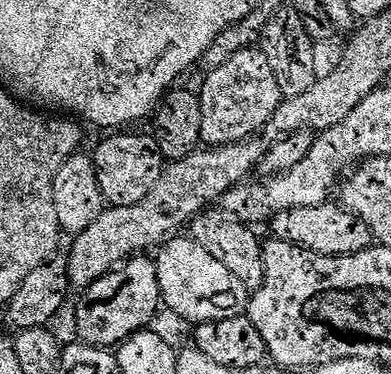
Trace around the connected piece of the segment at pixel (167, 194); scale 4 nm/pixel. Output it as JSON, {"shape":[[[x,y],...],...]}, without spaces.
{"shape":[[[261,139],[239,141],[236,145],[198,148],[197,152],[187,155],[181,161],[166,164],[165,168],[161,170],[161,177],[155,183],[155,187],[151,187],[147,199],[143,199],[131,207],[106,208],[105,212],[99,215],[99,219],[95,219],[95,223],[91,223],[91,227],[87,227],[87,231],[76,234],[72,238],[73,246],[70,247],[69,254],[67,254],[70,286],[77,291],[88,289],[103,275],[118,268],[134,255],[140,254],[142,251],[149,251],[145,249],[151,248],[152,245],[160,246],[170,235],[184,230],[193,218],[204,213],[206,209],[216,206],[230,189],[242,184],[250,176],[248,173],[252,169],[254,172],[258,168],[261,158],[265,156],[267,145],[266,142],[257,140]]]}

